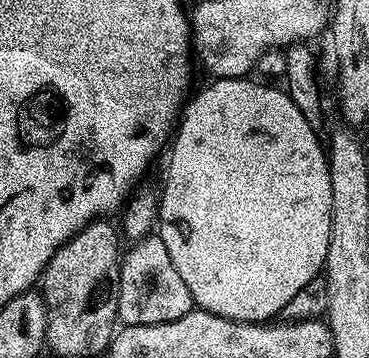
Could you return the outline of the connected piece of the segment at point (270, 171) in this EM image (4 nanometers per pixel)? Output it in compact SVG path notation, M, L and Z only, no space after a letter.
M214 78L210 87L205 87L197 96L184 104L171 139L169 164L165 167L165 184L159 187L159 234L171 261L175 264L183 285L191 293L194 304L204 311L219 317L237 319L241 323L260 323L280 316L283 305L307 285L316 275L322 274L327 245L331 241L331 177L326 148L317 140L318 132L309 124L307 117L299 113L295 101L291 101L288 91L280 86L268 87L265 83L252 83L252 78L238 79Z

